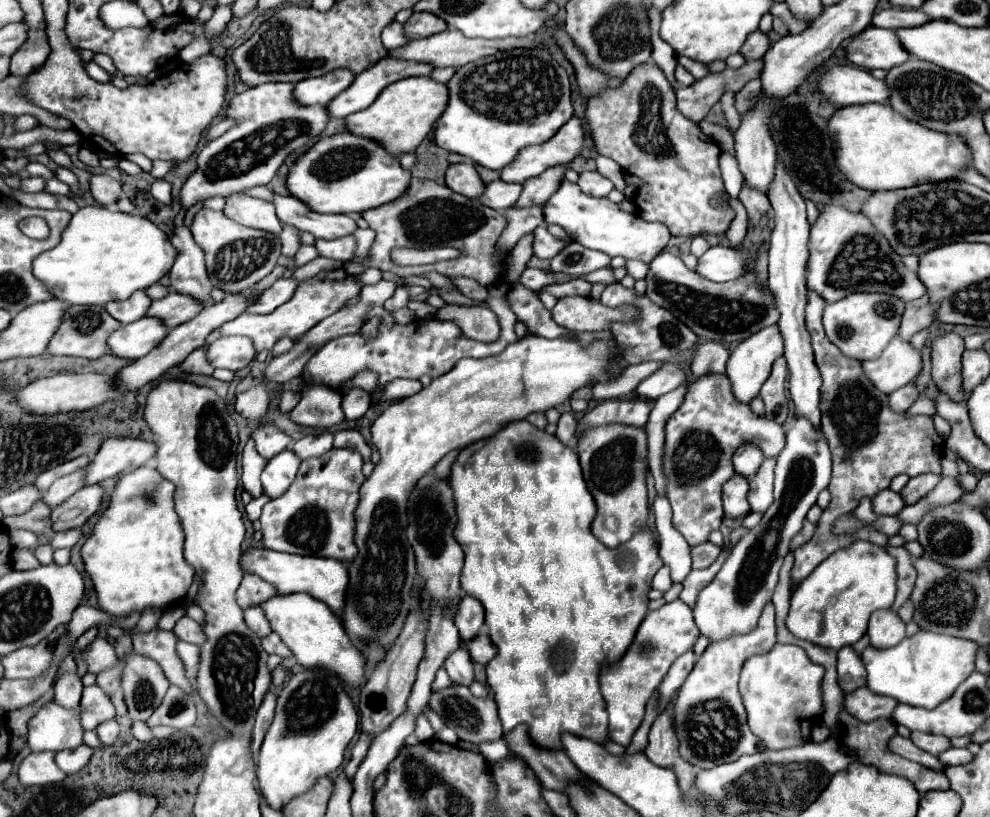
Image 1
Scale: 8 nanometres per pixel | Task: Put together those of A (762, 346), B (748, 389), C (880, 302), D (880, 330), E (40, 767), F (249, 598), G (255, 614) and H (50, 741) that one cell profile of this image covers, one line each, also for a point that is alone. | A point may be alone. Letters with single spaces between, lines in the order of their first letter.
A B
C D
E
F
G
H

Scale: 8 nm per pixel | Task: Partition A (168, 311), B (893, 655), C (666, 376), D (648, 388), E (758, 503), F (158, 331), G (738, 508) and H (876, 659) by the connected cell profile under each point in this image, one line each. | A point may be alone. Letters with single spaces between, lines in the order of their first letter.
A
B H
C D
E
F
G

